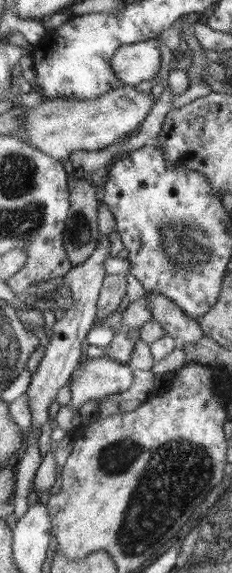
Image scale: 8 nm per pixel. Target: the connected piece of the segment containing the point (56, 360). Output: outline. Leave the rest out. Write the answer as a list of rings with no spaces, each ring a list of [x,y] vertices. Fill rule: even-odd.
[[[101,235],[99,245],[92,251],[91,256],[78,267],[72,267],[63,277],[64,285],[70,288],[72,292],[73,304],[66,309],[61,320],[57,320],[52,327],[52,337],[45,346],[44,356],[39,363],[37,371],[32,375],[32,380],[26,391],[28,403],[32,409],[32,427],[41,428],[49,419],[49,406],[53,400],[56,400],[56,394],[60,387],[64,386],[72,376],[72,372],[81,362],[82,342],[88,336],[88,330],[94,326],[94,320],[97,316],[97,300],[102,288],[104,277],[107,275],[104,268],[104,262],[110,258],[110,236]]]

